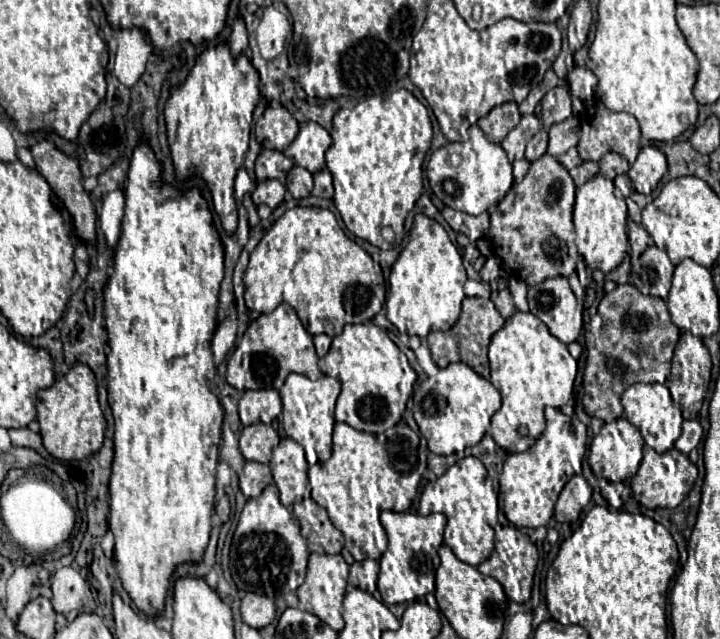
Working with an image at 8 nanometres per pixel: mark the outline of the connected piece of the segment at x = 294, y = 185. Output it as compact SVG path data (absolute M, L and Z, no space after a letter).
M295 166L289 174L287 174L287 190L291 192L291 196L295 198L295 200L301 200L301 198L305 198L305 196L309 196L311 194L311 190L313 190L313 176L305 170L305 168L301 168L301 166Z

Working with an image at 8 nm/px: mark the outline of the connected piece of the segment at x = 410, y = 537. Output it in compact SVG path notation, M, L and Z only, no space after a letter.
M383 512L381 524L387 532L389 546L381 558L381 572L377 588L385 604L413 602L435 590L435 568L439 566L437 550L443 544L443 530L447 519L441 514L419 516L409 512Z

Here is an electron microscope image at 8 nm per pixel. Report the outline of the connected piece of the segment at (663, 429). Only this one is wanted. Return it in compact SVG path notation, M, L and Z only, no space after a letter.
M633 384L623 392L621 404L625 408L627 420L643 434L643 440L647 446L651 446L655 452L667 452L669 448L673 448L675 440L681 436L683 416L681 416L681 410L677 408L677 404L673 404L667 386L663 386L663 384Z

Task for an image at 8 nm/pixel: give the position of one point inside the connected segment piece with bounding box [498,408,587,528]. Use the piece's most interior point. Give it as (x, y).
(531, 482)

